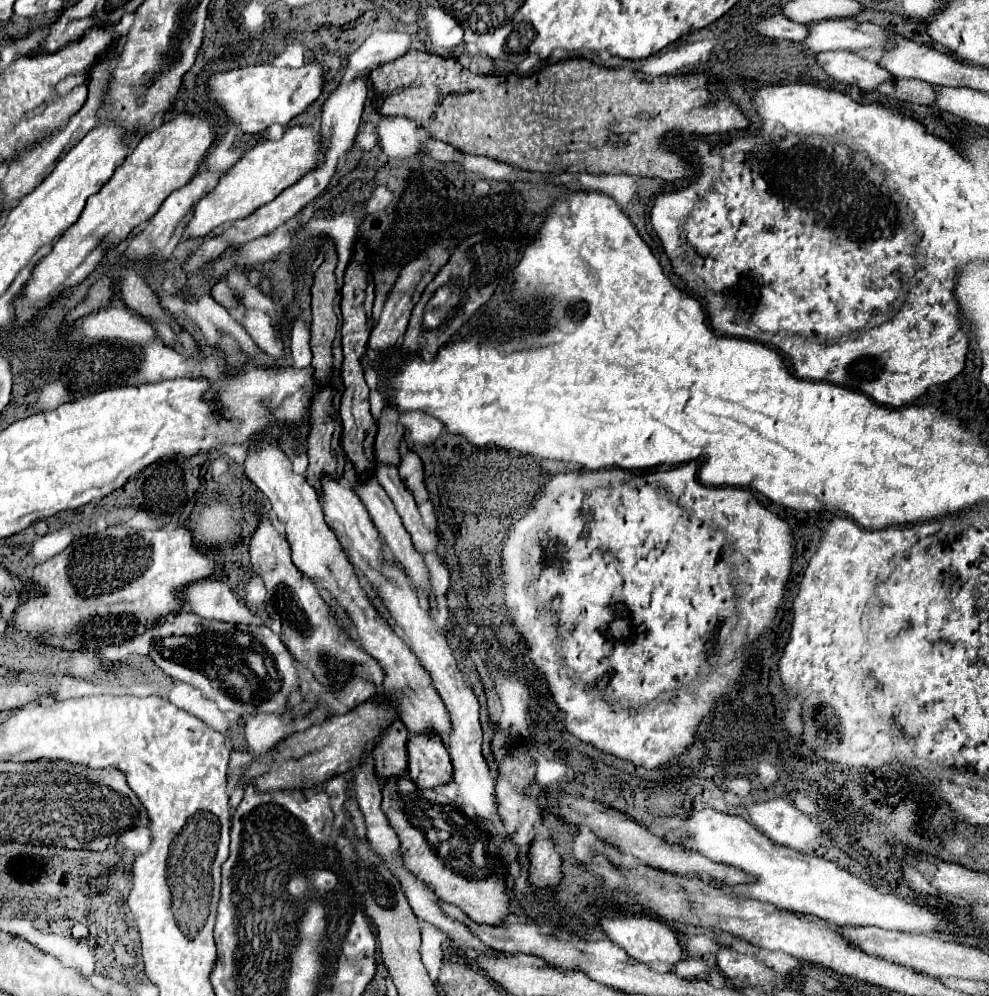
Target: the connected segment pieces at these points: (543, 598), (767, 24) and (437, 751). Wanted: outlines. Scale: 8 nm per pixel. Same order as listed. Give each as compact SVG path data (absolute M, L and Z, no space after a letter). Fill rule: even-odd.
M698 462L681 464L678 468L670 469L668 472L652 471L638 475L630 474L632 472L621 468L555 475L542 487L542 492L540 492L538 502L534 503L534 508L510 528L508 540L504 542L504 550L502 550L504 578L506 578L506 594L504 594L506 606L512 612L518 632L526 638L526 642L530 646L530 658L546 676L552 698L556 700L556 704L560 704L558 708L564 714L564 724L566 724L568 732L574 734L576 738L596 746L602 752L614 754L622 760L630 760L636 766L644 766L644 768L658 768L658 766L666 764L670 758L682 754L694 742L694 732L698 728L698 722L703 721L718 700L728 698L728 686L732 682L736 682L736 678L746 667L746 658L749 656L751 645L760 634L764 634L770 628L770 624L776 616L776 608L782 602L784 586L786 586L790 566L792 566L792 550L794 550L792 534L790 534L790 526L784 520L780 520L776 514L772 514L770 510L760 506L758 500L744 488L704 486L696 478L698 476L696 472L698 472ZM734 604L736 604L738 617L733 618L734 621L737 621L734 622L736 628L730 632L730 626L732 626L730 616L732 616Z
M782 14L762 18L754 26L754 30L768 36L768 38L774 38L774 40L776 38L786 38L786 40L792 40L792 42L804 42L808 38L808 34L810 34L806 24L794 22L794 20L790 20L788 16L782 16Z
M412 736L408 742L410 780L420 788L438 788L452 780L448 750L436 736Z

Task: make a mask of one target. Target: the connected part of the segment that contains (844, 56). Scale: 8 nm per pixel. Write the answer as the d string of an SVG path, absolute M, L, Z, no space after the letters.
M869 48L852 52L824 52L818 54L816 60L834 80L846 84L858 84L862 90L876 90L880 84L894 80L894 76L884 70L880 64L869 61Z

